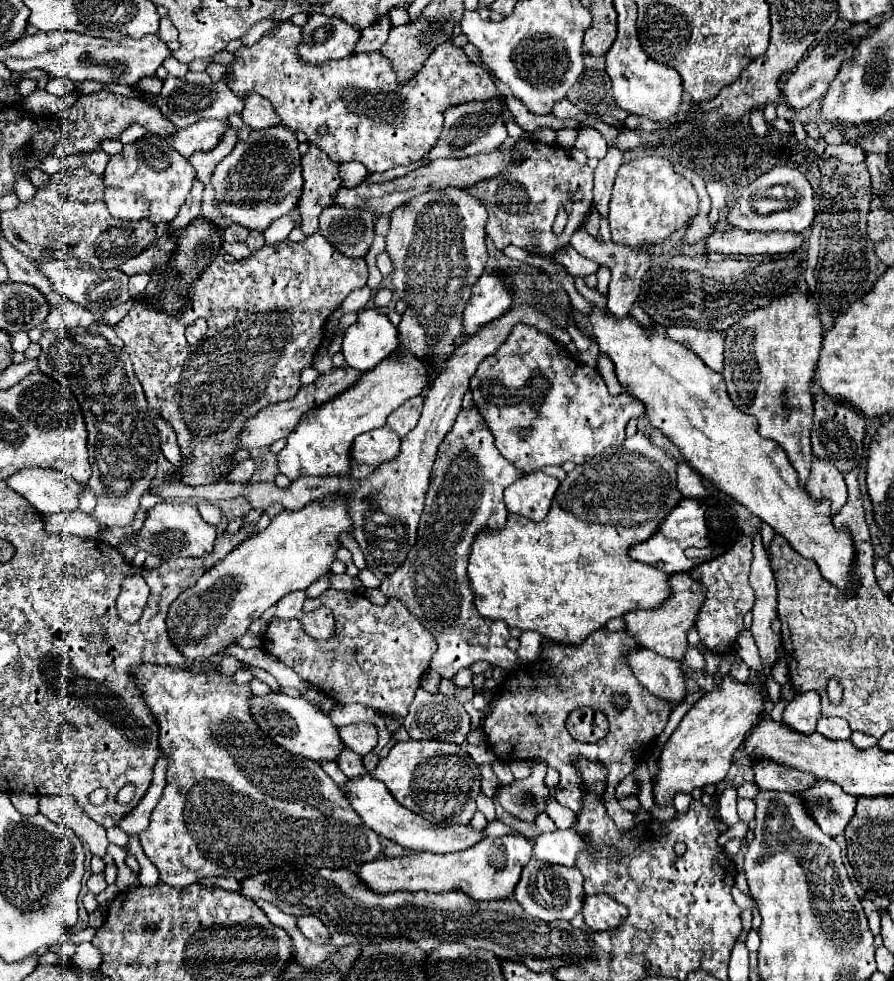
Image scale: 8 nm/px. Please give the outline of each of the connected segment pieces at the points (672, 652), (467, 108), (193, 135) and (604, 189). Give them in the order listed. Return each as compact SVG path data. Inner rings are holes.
M675 573L669 577L671 595L667 601L663 601L657 609L645 609L637 613L625 613L625 631L635 637L639 647L651 649L667 659L681 661L687 647L687 631L693 627L697 611L701 607L701 601L705 599L705 589L689 577L689 573Z
M497 99L497 101L461 103L461 105L455 105L453 109L447 109L441 137L439 137L437 145L431 149L431 153L427 155L427 161L423 165L429 165L437 157L469 157L469 155L491 153L491 151L499 149L499 145L507 137L507 129L503 125L503 117L501 117L503 105L505 105L505 101Z
M197 121L187 129L179 129L167 137L169 145L175 147L183 157L191 157L197 151L211 151L219 145L221 137L229 129L229 121Z
M609 149L607 157L599 161L595 169L595 189L593 189L593 207L599 211L599 215L607 215L609 199L611 199L611 187L617 175L617 169L623 161L623 153L617 149Z

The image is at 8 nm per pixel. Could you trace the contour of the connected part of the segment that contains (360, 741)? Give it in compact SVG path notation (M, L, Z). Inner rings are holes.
M357 723L345 725L339 729L343 743L353 749L357 755L367 755L377 745L377 727L373 723Z

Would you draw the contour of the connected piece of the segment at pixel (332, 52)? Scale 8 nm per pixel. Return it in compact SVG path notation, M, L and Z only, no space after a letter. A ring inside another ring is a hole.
M315 13L301 29L301 45L297 45L297 55L301 61L311 65L337 61L351 55L357 41L359 31L353 25Z

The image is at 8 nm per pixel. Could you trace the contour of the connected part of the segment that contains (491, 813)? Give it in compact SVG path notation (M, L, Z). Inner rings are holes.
M483 793L477 797L477 809L485 815L487 821L493 821L493 819L495 819L495 807L493 807L493 801L487 799Z

